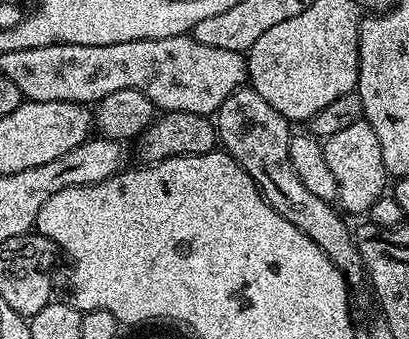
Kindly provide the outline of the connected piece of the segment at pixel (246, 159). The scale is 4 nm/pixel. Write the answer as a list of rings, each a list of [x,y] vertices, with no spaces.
[[[242,86],[227,97],[223,106],[219,106],[215,114],[215,127],[220,147],[256,182],[267,203],[283,214],[291,226],[303,230],[303,234],[307,234],[307,238],[311,238],[311,242],[315,242],[315,246],[319,246],[319,250],[331,258],[331,262],[344,274],[346,284],[364,285],[367,280],[365,263],[357,249],[354,233],[351,228],[349,232],[345,225],[346,217],[332,203],[315,198],[315,194],[311,194],[311,190],[299,182],[299,174],[295,174],[289,149],[290,121],[285,120],[283,114],[279,114],[279,110],[270,106],[251,86]]]

